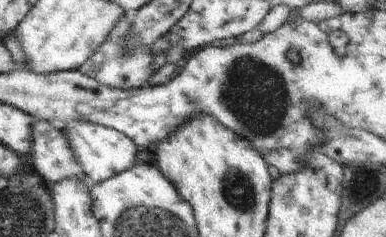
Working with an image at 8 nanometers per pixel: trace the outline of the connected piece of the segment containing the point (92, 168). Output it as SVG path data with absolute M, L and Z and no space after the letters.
M69 122L69 124L60 124L67 140L71 142L71 150L77 156L77 162L83 168L83 172L91 185L105 182L113 178L116 174L121 174L129 170L139 158L140 149L135 146L131 138L118 130L104 127L92 122Z

